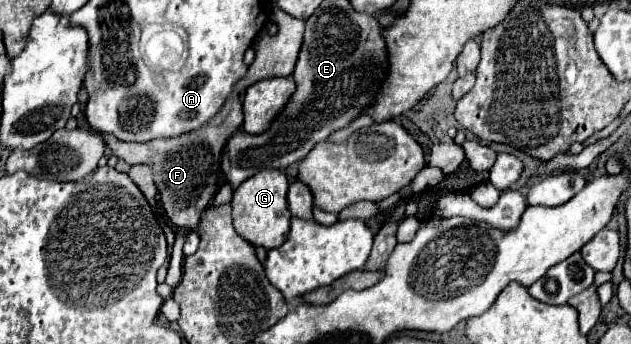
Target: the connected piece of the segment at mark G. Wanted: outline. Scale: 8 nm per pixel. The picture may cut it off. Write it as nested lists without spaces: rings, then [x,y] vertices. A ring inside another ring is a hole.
[[[276,168],[260,170],[234,190],[232,198],[234,228],[252,246],[262,246],[266,250],[272,250],[284,244],[290,230],[290,210],[286,204],[286,190],[288,190],[288,176]]]

